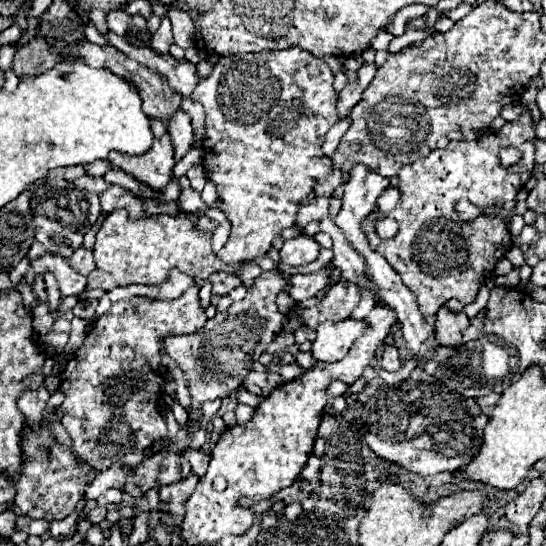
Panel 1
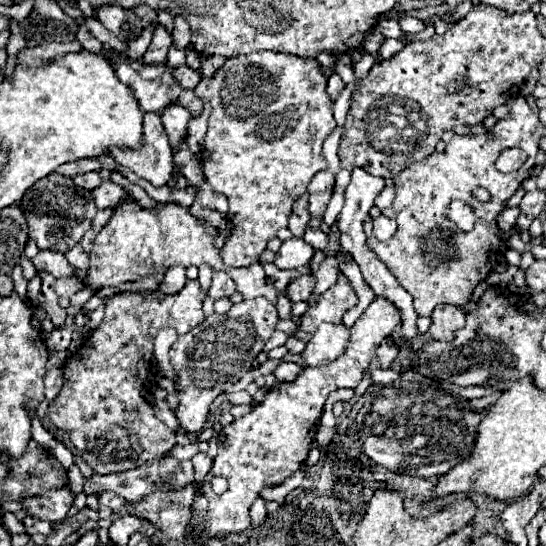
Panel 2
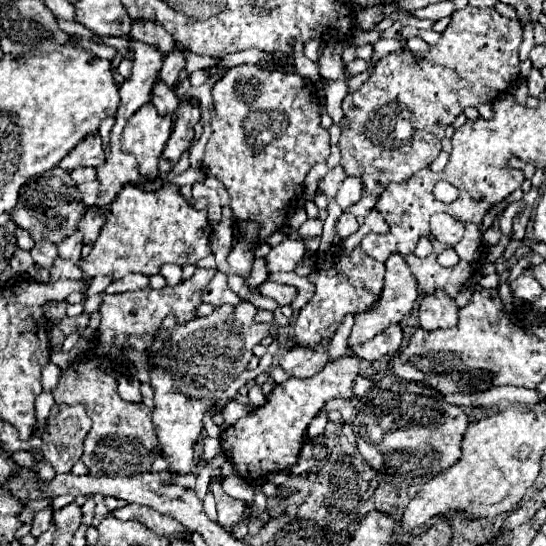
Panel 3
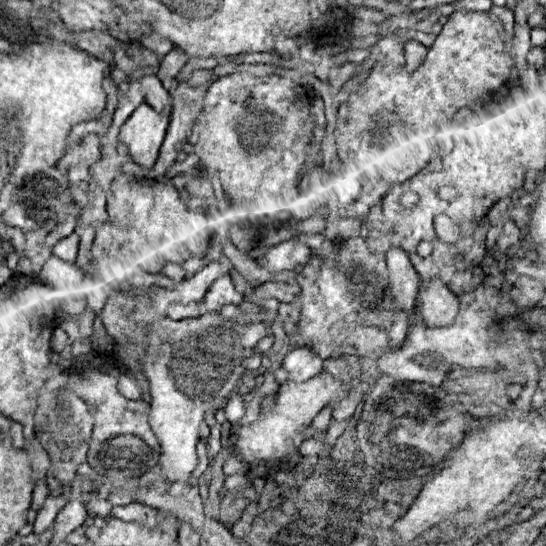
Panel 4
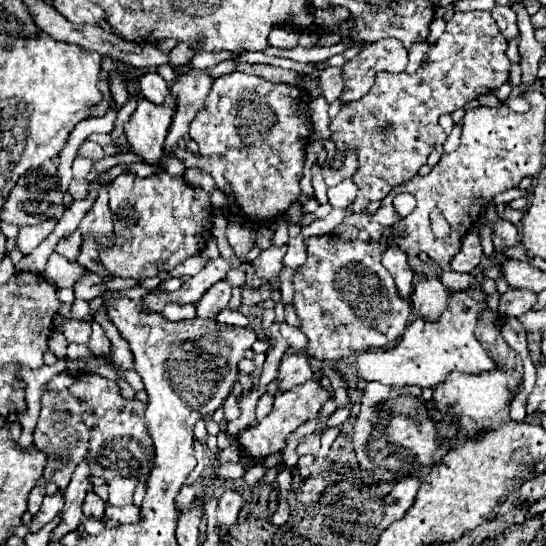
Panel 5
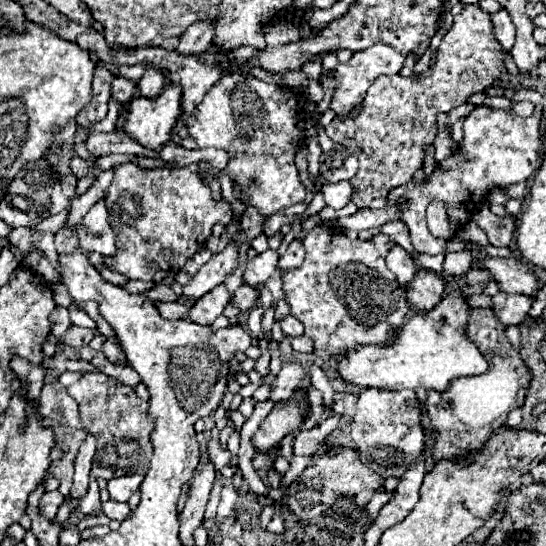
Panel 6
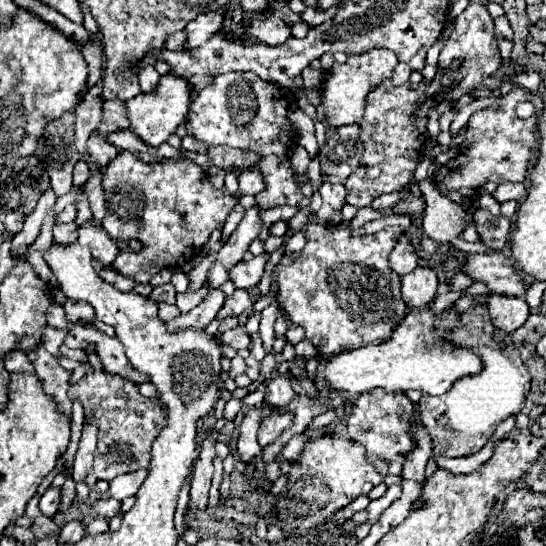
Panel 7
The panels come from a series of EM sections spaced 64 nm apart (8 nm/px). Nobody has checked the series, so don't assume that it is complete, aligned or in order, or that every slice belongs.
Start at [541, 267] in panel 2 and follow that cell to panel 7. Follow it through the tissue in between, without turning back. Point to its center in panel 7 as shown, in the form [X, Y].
[508, 314]

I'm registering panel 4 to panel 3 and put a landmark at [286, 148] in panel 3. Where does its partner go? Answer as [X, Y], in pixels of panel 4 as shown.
[283, 150]

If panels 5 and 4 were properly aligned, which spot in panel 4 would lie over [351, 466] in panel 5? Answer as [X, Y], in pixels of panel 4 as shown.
[354, 464]

